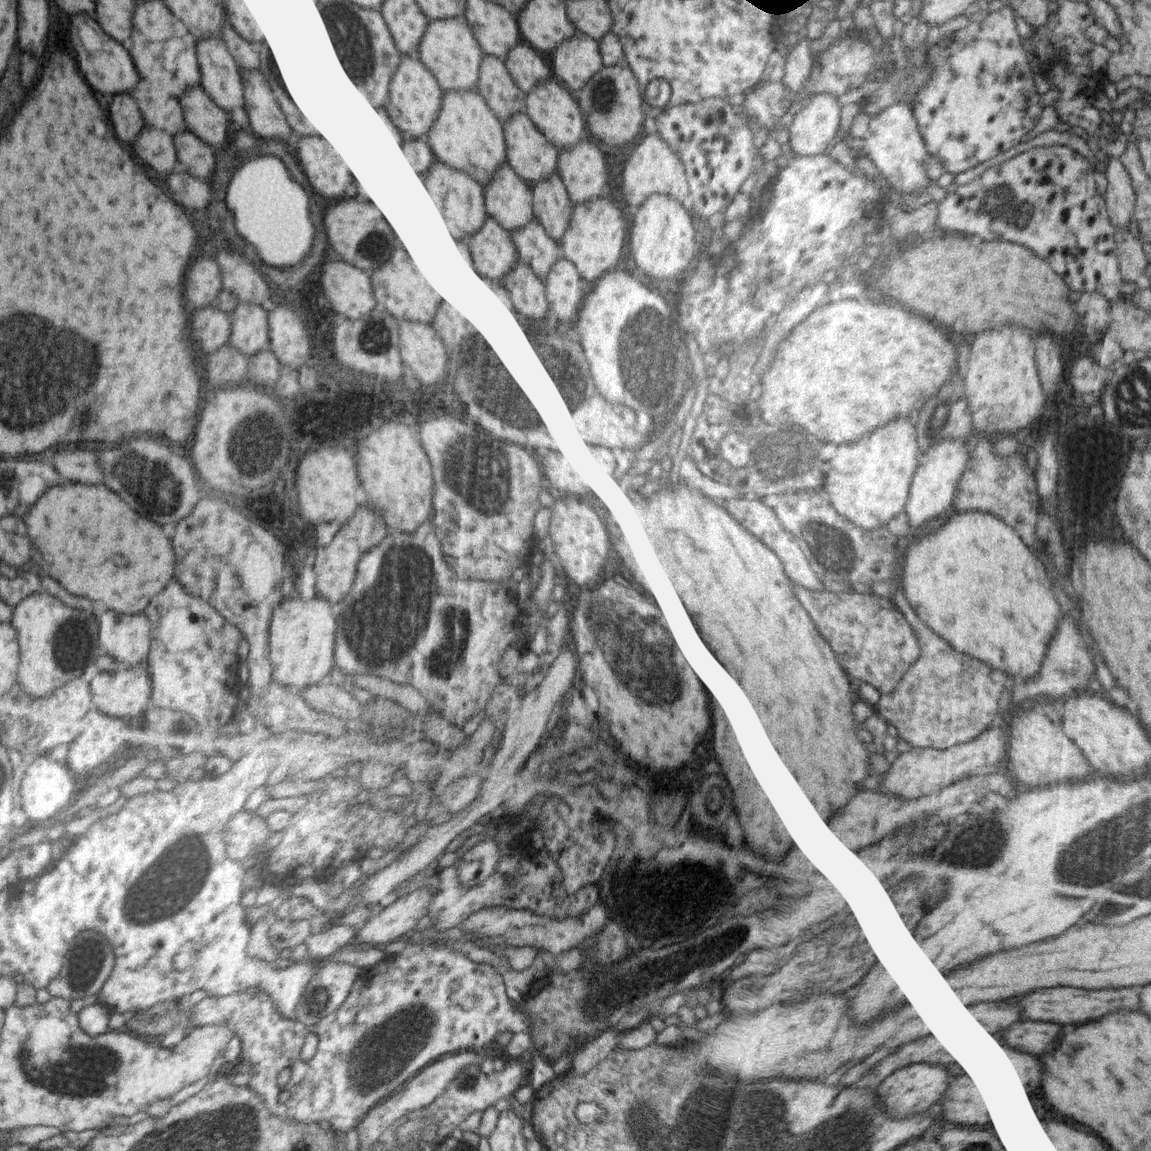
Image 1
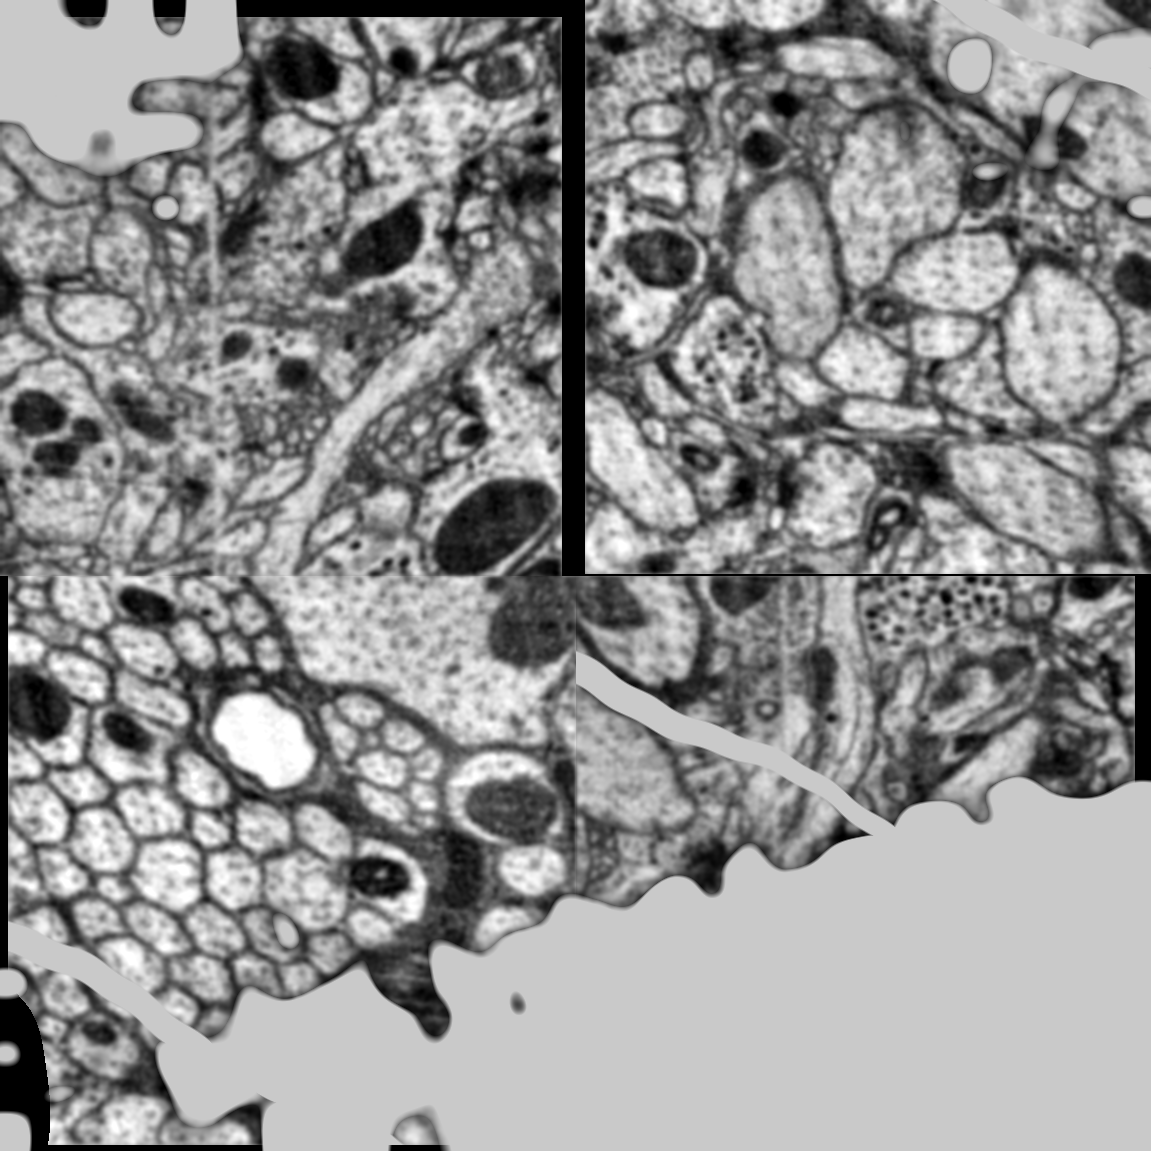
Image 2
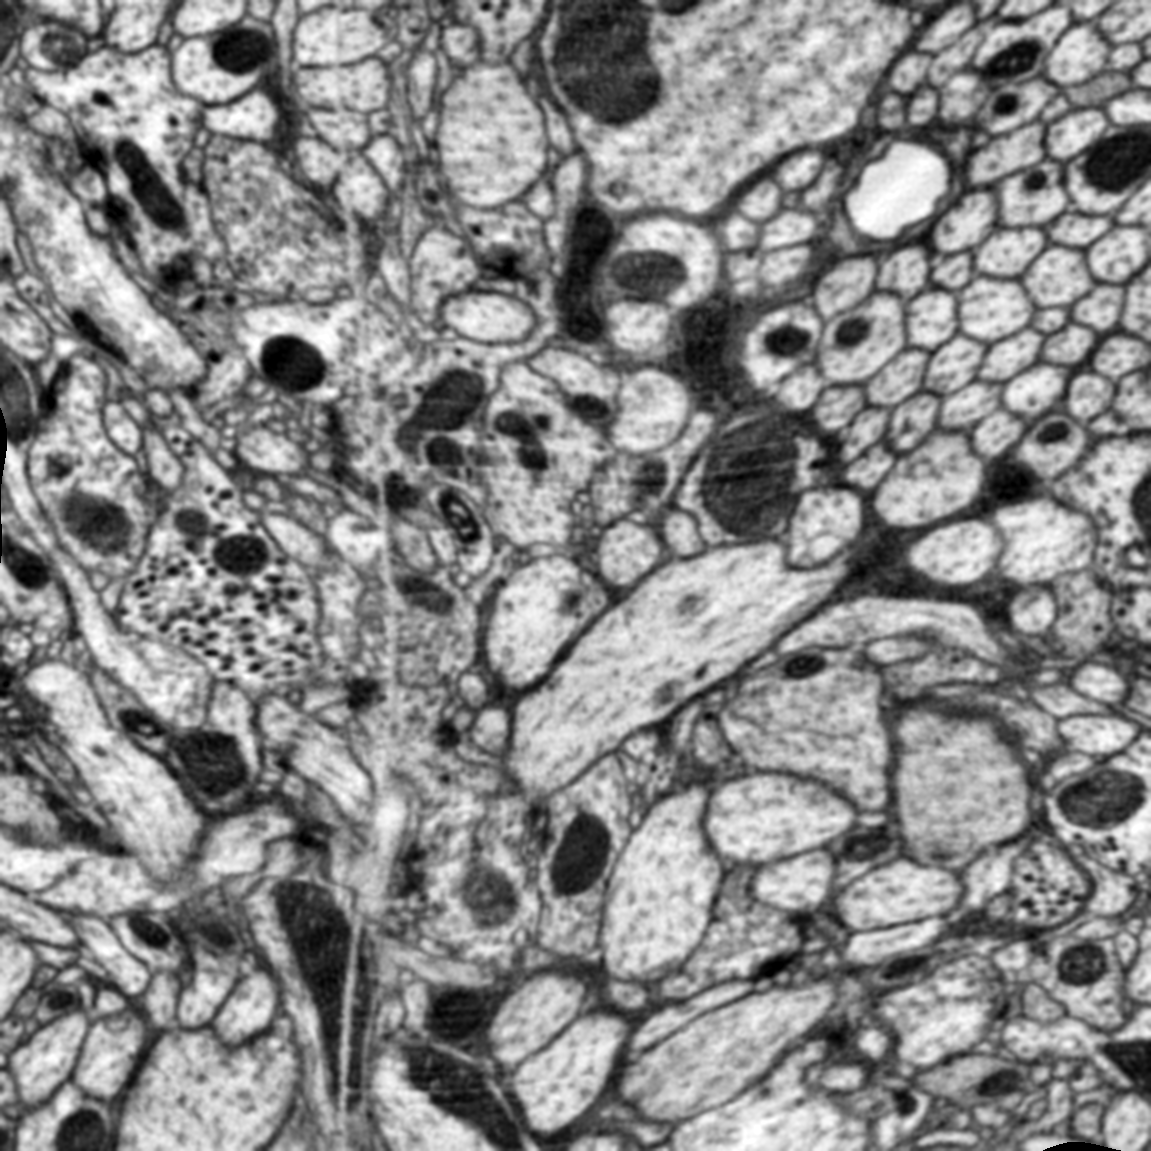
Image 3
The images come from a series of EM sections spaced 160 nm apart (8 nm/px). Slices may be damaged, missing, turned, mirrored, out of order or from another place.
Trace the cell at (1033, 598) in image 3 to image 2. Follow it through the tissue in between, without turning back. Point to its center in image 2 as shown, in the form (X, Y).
(697, 69)

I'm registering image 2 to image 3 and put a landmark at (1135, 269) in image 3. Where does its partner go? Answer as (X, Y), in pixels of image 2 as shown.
(13, 818)

